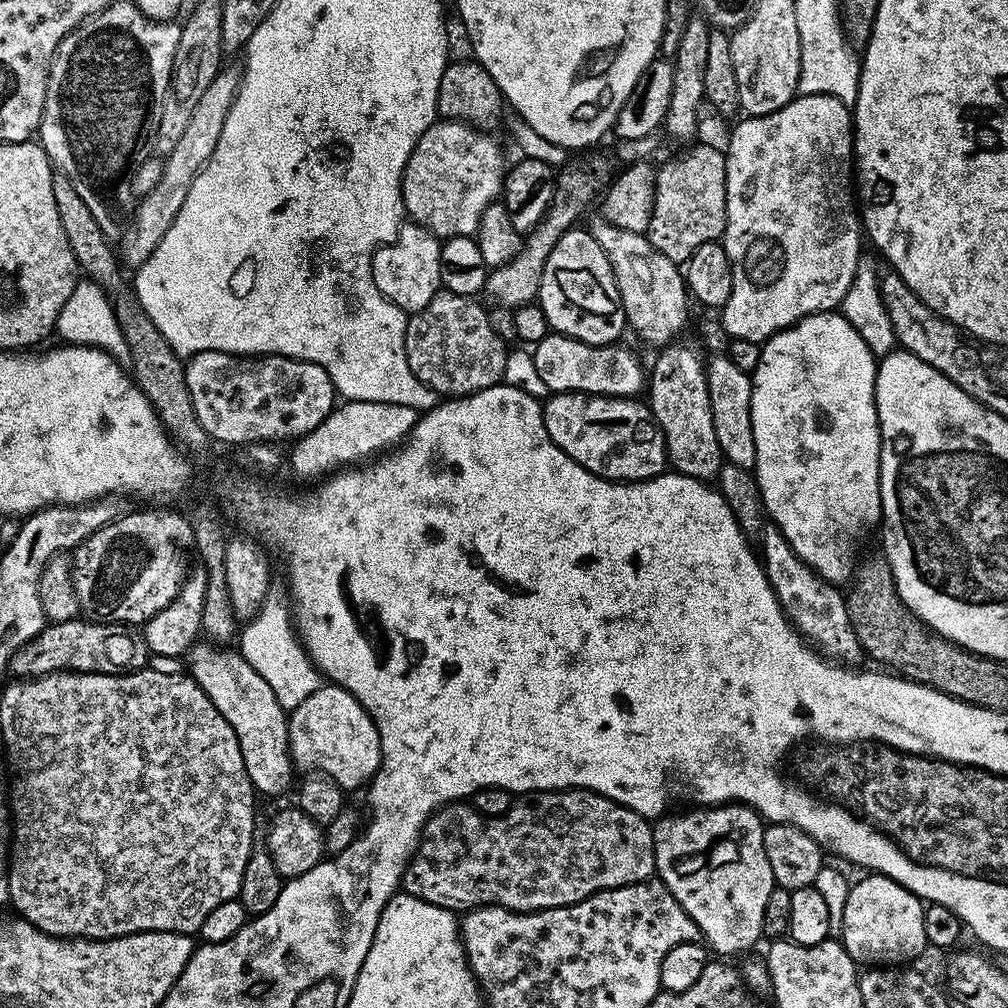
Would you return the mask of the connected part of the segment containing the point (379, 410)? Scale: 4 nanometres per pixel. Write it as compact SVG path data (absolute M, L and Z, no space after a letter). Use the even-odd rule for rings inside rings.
M344 400L310 433L295 441L292 468L304 480L316 482L345 466L371 461L404 443L418 419L417 409L394 406L394 402L358 402Z

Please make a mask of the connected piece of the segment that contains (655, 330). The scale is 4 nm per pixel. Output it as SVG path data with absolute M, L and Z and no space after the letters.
M596 218L590 231L614 270L614 282L618 286L627 327L631 331L633 328L648 344L665 346L673 343L688 324L690 293L684 283L683 271L666 258L666 254L654 250L645 233L618 230L618 226L610 226L603 218Z

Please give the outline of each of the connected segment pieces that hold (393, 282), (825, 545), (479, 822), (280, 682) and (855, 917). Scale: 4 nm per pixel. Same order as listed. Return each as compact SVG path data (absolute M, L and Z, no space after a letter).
M406 222L401 226L400 233L396 235L396 241L393 244L383 244L374 254L372 259L374 286L378 286L378 290L382 290L385 298L394 302L394 306L398 306L405 314L422 311L442 288L440 283L440 246L441 241L433 232L427 232L421 224Z
M839 311L819 312L807 316L792 324L786 330L774 334L764 341L760 350L760 361L755 372L751 373L752 397L750 398L750 422L754 426L754 450L756 451L756 481L762 490L762 502L767 519L775 524L782 534L786 534L786 542L794 546L794 554L806 562L823 580L828 580L837 586L851 581L854 569L858 564L856 547L860 544L860 535L864 528L871 524L879 525L882 520L880 510L880 423L876 413L876 366L878 360L872 351L862 342L862 334L846 322Z
M566 788L559 792L538 792L525 800L528 800L525 804L513 803L512 809L501 816L484 816L468 802L457 802L439 808L420 831L420 845L408 863L407 872L404 873L403 891L414 898L425 900L434 906L448 908L457 914L471 912L472 909L481 906L509 908L511 912L541 912L547 908L568 908L571 904L577 904L590 898L596 892L605 892L611 888L621 888L627 884L637 884L643 880L653 879L656 871L654 838L652 837L653 825L634 810L616 804L610 798L597 792L587 792L585 788Z
M276 590L269 591L260 613L243 625L238 636L238 650L244 655L244 660L250 662L250 666L254 666L262 678L266 678L266 683L270 685L270 690L274 690L280 705L291 710L306 702L314 690L321 688L322 673L300 643L289 601L281 596Z
M873 873L865 877L849 887L842 926L838 930L841 944L852 960L862 966L896 966L912 962L929 945L923 901L889 876Z

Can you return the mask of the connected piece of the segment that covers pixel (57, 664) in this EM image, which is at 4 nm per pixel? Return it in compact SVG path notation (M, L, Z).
M77 618L70 622L45 625L39 635L16 652L9 664L9 671L19 679L36 679L63 671L120 675L145 667L149 658L148 647L139 629Z

